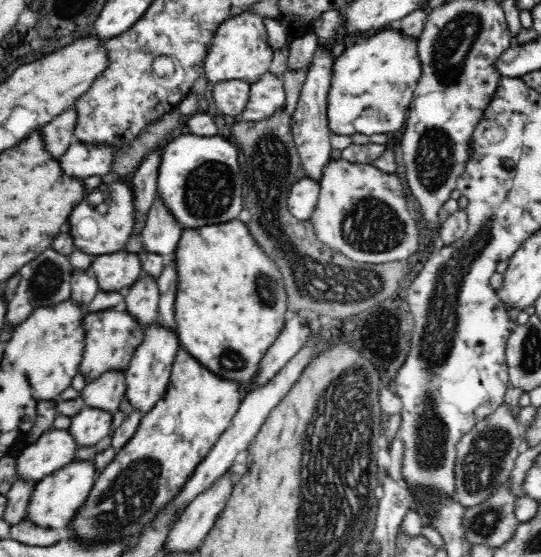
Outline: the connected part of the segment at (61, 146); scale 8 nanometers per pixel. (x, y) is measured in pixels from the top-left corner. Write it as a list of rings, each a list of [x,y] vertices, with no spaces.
[[[70,107],[66,112],[59,114],[40,128],[43,140],[47,144],[47,150],[51,150],[51,154],[55,158],[63,156],[67,152],[67,148],[77,142],[74,135],[77,119],[77,108]]]

